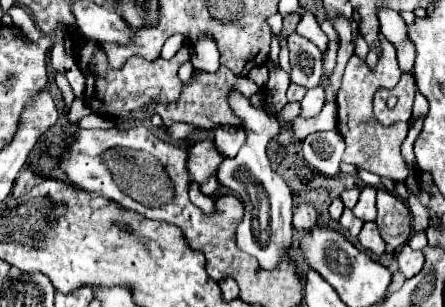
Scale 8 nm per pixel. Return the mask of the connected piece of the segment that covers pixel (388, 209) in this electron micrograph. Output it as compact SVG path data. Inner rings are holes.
M377 189L376 223L383 241L387 243L387 251L395 251L405 245L411 237L411 213L409 207L397 199L387 189Z

